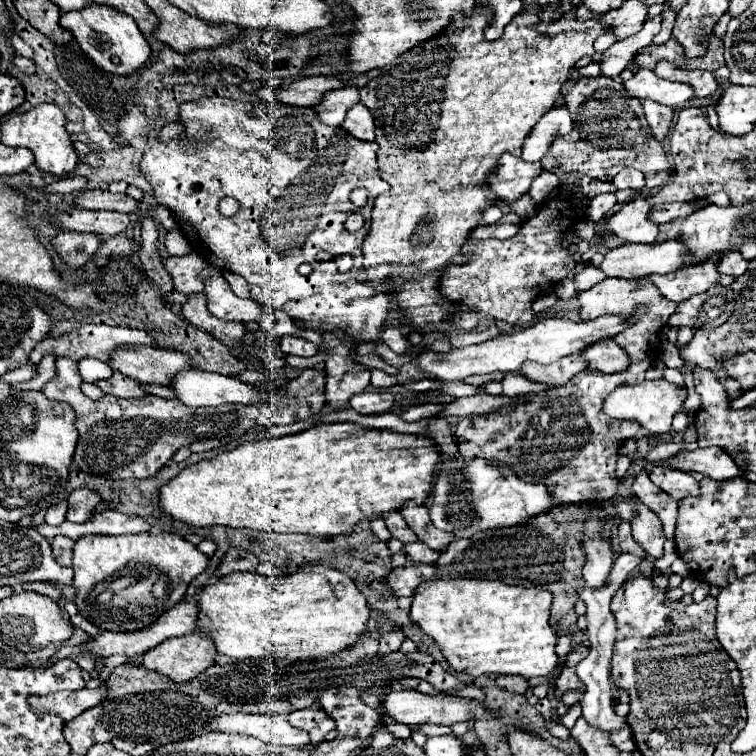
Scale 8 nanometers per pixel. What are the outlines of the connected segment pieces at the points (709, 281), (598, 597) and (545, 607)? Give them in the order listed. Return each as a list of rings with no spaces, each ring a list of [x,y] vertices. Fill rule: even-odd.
[[[708,260],[702,264],[680,268],[672,274],[650,276],[648,280],[660,290],[664,298],[670,298],[672,302],[678,304],[688,300],[690,296],[702,294],[702,290],[708,290],[710,286],[714,286],[718,278],[720,274],[716,270],[716,262]]]
[[[620,554],[620,558],[614,562],[608,584],[602,586],[602,590],[590,590],[588,586],[578,590],[578,598],[586,602],[586,620],[588,620],[588,640],[590,640],[590,652],[588,656],[576,666],[578,678],[584,682],[586,692],[580,700],[582,706],[582,716],[592,724],[598,726],[602,730],[610,730],[610,728],[622,728],[626,726],[626,720],[616,716],[614,712],[614,702],[612,702],[612,682],[610,682],[610,658],[612,658],[612,648],[614,648],[614,640],[616,640],[616,622],[614,616],[610,612],[610,600],[614,596],[614,592],[622,586],[624,578],[644,560],[644,556],[634,556],[634,554]]]
[[[428,580],[414,590],[410,620],[434,638],[456,672],[532,678],[548,676],[558,666],[558,636],[548,622],[550,604],[552,594],[548,590],[508,586],[500,580]]]

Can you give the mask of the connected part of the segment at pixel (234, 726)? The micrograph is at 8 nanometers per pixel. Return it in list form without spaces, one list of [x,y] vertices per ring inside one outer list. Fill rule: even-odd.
[[[220,714],[210,716],[206,722],[210,730],[218,732],[236,732],[260,738],[272,744],[288,744],[288,746],[306,746],[310,744],[310,736],[306,730],[294,728],[286,716],[268,716],[268,714]]]

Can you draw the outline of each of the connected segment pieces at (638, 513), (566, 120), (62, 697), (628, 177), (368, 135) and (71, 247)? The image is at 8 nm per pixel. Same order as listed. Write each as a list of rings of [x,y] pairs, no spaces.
[[[630,496],[630,500],[634,502],[634,518],[630,520],[634,540],[636,540],[636,542],[646,550],[646,554],[650,554],[652,558],[662,558],[666,538],[664,538],[664,532],[662,532],[660,518],[658,518],[648,506],[644,506],[638,498]]]
[[[564,106],[550,110],[550,114],[544,114],[544,118],[526,136],[522,158],[526,162],[540,162],[548,152],[550,144],[554,142],[554,138],[570,134],[570,130],[572,130],[570,112]]]
[[[82,688],[76,692],[56,692],[48,696],[30,696],[28,704],[36,712],[48,712],[48,714],[58,714],[64,722],[70,722],[84,710],[100,704],[106,698],[100,688]]]
[[[624,168],[616,178],[614,178],[614,184],[618,190],[644,190],[644,174],[640,170],[634,170],[634,168]]]
[[[362,102],[354,104],[348,110],[348,114],[346,114],[344,122],[342,122],[342,128],[348,134],[352,134],[352,136],[356,136],[360,140],[366,140],[366,142],[374,140],[374,118],[366,110],[366,106],[362,106]]]
[[[60,232],[52,238],[52,246],[56,248],[58,256],[72,270],[82,268],[94,256],[100,242],[102,240],[98,234],[80,234],[80,232]]]

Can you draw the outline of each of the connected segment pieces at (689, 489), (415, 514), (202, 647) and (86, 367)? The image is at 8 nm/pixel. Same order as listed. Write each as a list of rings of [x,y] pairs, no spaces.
[[[656,464],[650,470],[650,480],[660,486],[670,498],[682,502],[688,496],[700,496],[698,480],[692,474],[682,474],[678,470],[670,470],[666,464]]]
[[[410,502],[408,506],[404,506],[400,510],[400,514],[404,516],[404,520],[412,528],[412,532],[418,536],[418,540],[436,552],[442,552],[454,540],[454,536],[450,532],[442,532],[430,522],[426,506],[416,506]]]
[[[192,632],[178,638],[168,638],[166,642],[148,650],[138,666],[148,672],[158,672],[170,682],[182,684],[210,668],[216,654],[218,652],[214,650],[210,636]]]
[[[84,358],[82,362],[78,362],[80,368],[80,376],[84,382],[98,382],[98,380],[108,380],[112,376],[112,368],[102,362],[102,360],[90,360]]]

